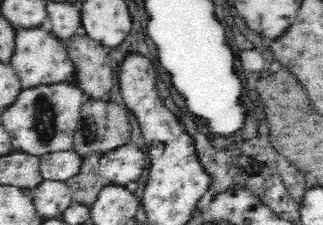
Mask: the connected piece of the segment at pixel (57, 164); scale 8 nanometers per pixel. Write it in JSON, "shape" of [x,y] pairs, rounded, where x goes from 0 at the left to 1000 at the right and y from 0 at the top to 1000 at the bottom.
{"shape":[[[235,671],[158,676],[124,698],[130,782],[158,804],[207,804],[235,782],[257,733],[257,698]]]}

